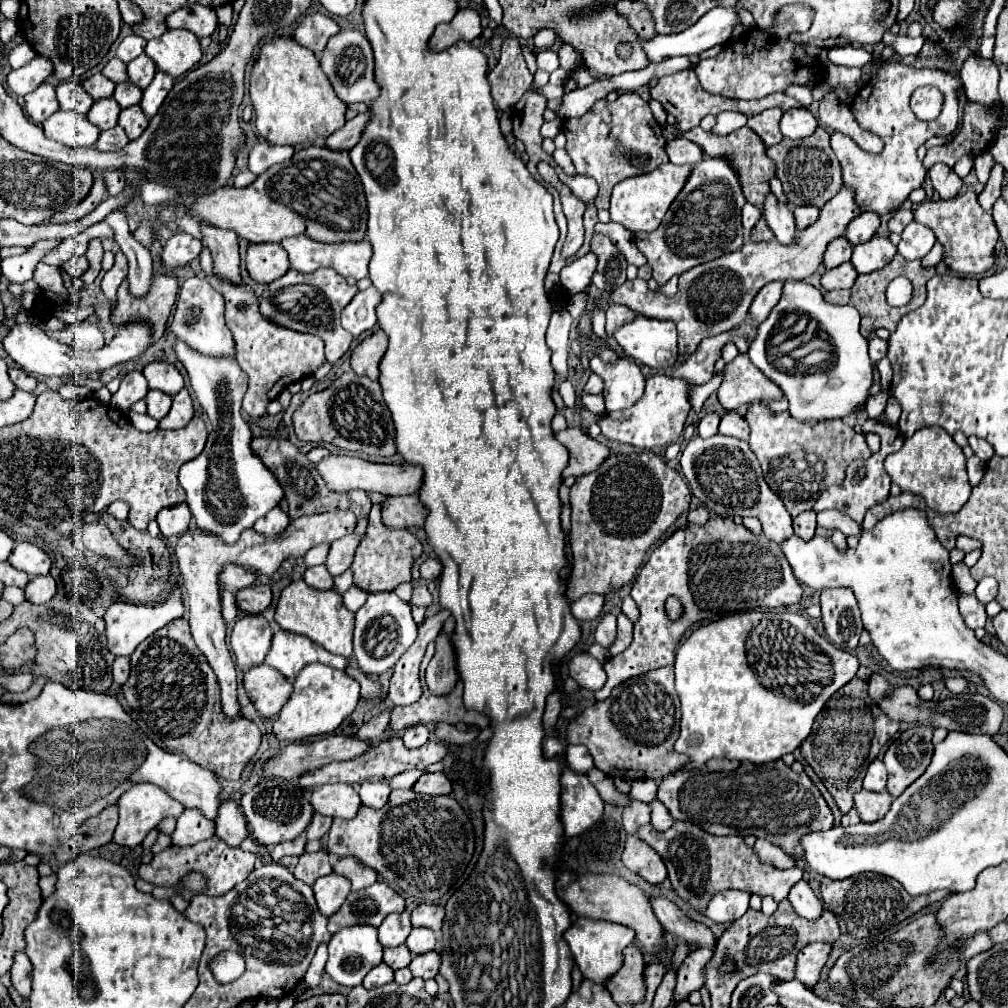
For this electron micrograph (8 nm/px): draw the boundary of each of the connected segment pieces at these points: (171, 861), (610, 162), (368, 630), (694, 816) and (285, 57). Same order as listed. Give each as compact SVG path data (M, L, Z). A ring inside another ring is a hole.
M213 836L211 840L193 844L193 846L169 846L163 852L155 854L153 860L149 864L141 864L139 866L139 878L151 882L153 886L167 886L167 888L177 888L179 882L189 874L189 872L199 872L205 876L207 884L201 892L193 892L187 888L177 888L179 896L183 896L187 902L193 900L193 896L197 894L207 894L207 896L223 896L225 892L229 892L235 884L243 882L255 864L255 854L251 852L243 852L241 848L229 848L221 838Z
M625 92L615 102L607 98L597 100L587 114L581 118L569 118L563 122L563 134L567 138L567 152L573 160L577 172L593 176L599 184L597 208L609 208L611 190L617 182L627 176L647 174L661 164L669 162L665 152L665 138L661 136L661 126L651 114L647 102L641 100L637 92Z
M395 592L369 594L363 608L359 608L355 612L353 654L357 658L359 668L367 674L381 674L383 670L389 670L391 666L395 666L395 662L415 642L417 626L423 622L423 618L425 618L425 608L415 606L413 608L413 618L411 618L411 606L407 602L403 602L401 598L397 598Z
M775 760L769 764L741 762L739 768L733 772L709 772L705 768L677 772L677 774L661 780L657 800L665 804L665 808L669 810L669 814L675 820L693 822L699 828L709 830L709 834L739 834L739 836L753 834L757 838L765 838L765 840L777 844L785 854L789 854L794 860L803 858L801 836L805 836L807 832L831 828L832 820L834 820L825 798L815 788L811 778L805 772L795 774L783 760Z
M315 12L315 14L305 14L303 20L295 26L295 42L293 38L289 36L277 36L269 42L265 42L257 54L257 60L251 68L251 86L249 86L249 92L251 92L251 102L253 102L253 110L255 110L255 126L257 126L257 132L267 140L267 142L273 142L273 144L303 144L303 142L309 142L309 144L323 144L327 136L331 136L337 128L341 128L341 124L345 124L345 110L347 110L347 104L337 100L335 92L333 92L333 86L329 84L327 76L323 74L321 70L321 64L319 64L319 58L315 54L321 54L327 40L331 36L335 36L339 32L339 26L335 20L331 20L329 16L321 14L321 12Z

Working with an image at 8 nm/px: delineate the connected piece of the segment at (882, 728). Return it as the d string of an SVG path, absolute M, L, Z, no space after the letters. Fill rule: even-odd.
M853 678L841 690L837 690L825 708L819 712L815 726L807 740L801 744L801 754L805 762L815 770L823 784L833 794L833 800L847 814L853 808L853 794L861 790L867 766L877 758L883 744L895 736L899 722L891 720L867 692L867 682Z

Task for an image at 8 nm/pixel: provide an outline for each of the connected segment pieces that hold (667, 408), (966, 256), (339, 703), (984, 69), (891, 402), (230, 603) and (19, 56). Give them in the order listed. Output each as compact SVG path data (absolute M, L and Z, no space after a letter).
M665 374L649 376L645 380L643 396L633 406L617 410L617 412L605 412L597 418L601 434L611 442L623 442L623 444L631 444L631 446L647 448L647 450L665 448L665 446L677 442L683 432L687 414L691 410L689 388L691 386L681 384L681 380L673 380Z
M967 190L953 200L923 200L913 210L913 216L915 216L915 222L925 224L935 232L937 242L943 244L943 262L953 272L975 276L975 274L987 272L993 266L995 262L993 250L999 240L999 232L995 228L991 214L979 206L975 192Z
M309 664L295 678L293 692L287 704L281 708L277 722L273 724L273 734L277 736L277 740L287 742L301 742L311 736L331 734L355 710L357 702L359 702L359 684L351 676L347 676L347 672L323 664Z
M971 54L964 61L959 76L965 86L967 102L985 104L989 108L995 108L995 104L999 104L999 70L993 60L983 60L977 54Z
M889 396L888 403L885 409L885 417L887 418L890 426L896 427L898 424L898 420L901 415L901 408L899 406L896 399L893 396Z
M223 592L223 618L225 622L233 622L237 618L237 604L233 600L233 592Z
M19 44L11 50L9 54L9 62L13 68L19 68L21 64L27 64L31 58L35 56L35 50L29 46L29 44Z

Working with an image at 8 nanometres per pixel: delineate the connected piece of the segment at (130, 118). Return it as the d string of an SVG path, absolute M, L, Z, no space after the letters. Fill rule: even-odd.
M129 106L119 116L119 126L127 132L129 140L139 138L145 132L147 124L149 124L149 120L147 120L147 116L143 114L143 110L139 106Z

